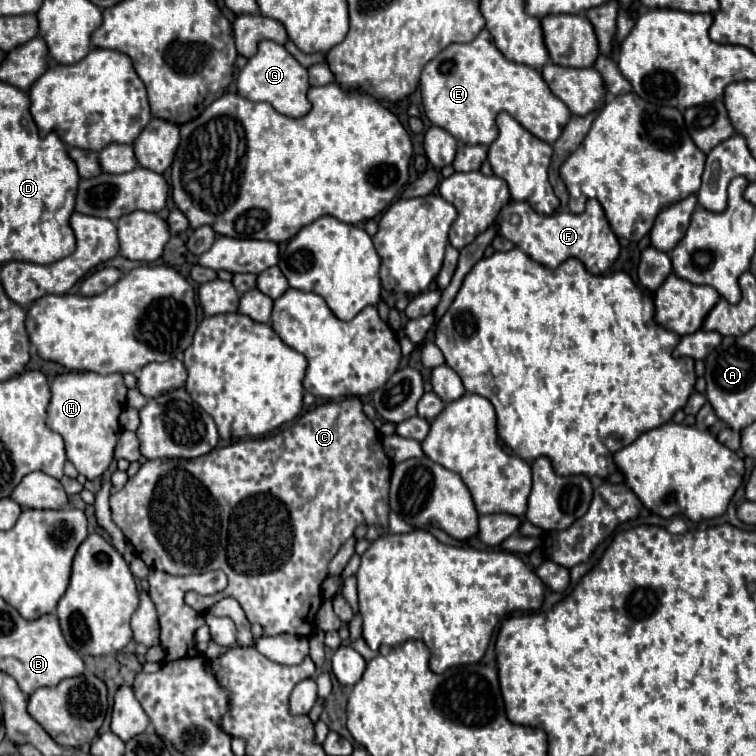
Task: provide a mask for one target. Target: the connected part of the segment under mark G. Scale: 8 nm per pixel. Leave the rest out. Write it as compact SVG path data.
M272 40L260 42L256 56L252 56L248 64L239 71L236 85L240 96L252 102L270 102L284 116L300 118L310 112L310 102L306 98L306 92L310 88L308 70L284 46Z

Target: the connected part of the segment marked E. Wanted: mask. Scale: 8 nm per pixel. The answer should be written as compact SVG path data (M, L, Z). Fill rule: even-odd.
M488 30L468 44L450 44L430 60L422 70L420 90L428 120L462 144L492 144L498 138L498 112L510 112L528 132L548 144L558 140L570 120L568 106L552 94L540 70L506 60Z

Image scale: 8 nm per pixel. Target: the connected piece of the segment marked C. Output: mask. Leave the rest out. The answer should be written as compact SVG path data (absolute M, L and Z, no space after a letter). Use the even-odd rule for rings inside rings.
M346 398L340 402L328 402L322 406L316 406L314 410L306 412L300 416L292 426L286 430L264 436L264 438L250 438L250 440L240 440L224 448L214 448L210 454L204 454L194 460L186 458L166 458L166 460L146 460L138 474L128 480L128 484L114 492L110 496L110 508L112 508L112 520L116 526L124 532L124 536L132 542L136 554L150 566L168 574L178 574L178 576L188 576L188 574L200 574L208 570L222 570L228 576L228 586L226 590L214 594L214 596L198 596L196 592L188 592L184 596L184 602L198 610L200 614L206 614L210 606L226 596L238 598L242 610L250 618L252 624L262 626L262 636L274 636L274 634L294 634L294 636L312 636L316 632L316 612L322 606L322 596L320 596L320 584L328 578L328 564L340 550L340 546L354 534L354 528L358 524L368 524L368 526L384 526L388 528L388 480L390 480L390 470L392 462L382 450L382 440L374 424L366 418L362 412L362 402L360 398Z

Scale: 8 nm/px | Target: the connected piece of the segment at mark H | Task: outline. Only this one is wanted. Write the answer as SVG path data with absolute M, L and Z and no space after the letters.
M68 372L50 384L50 404L46 408L46 426L58 432L66 442L66 456L88 480L102 476L114 460L118 434L122 432L118 416L126 406L126 386L122 374Z

